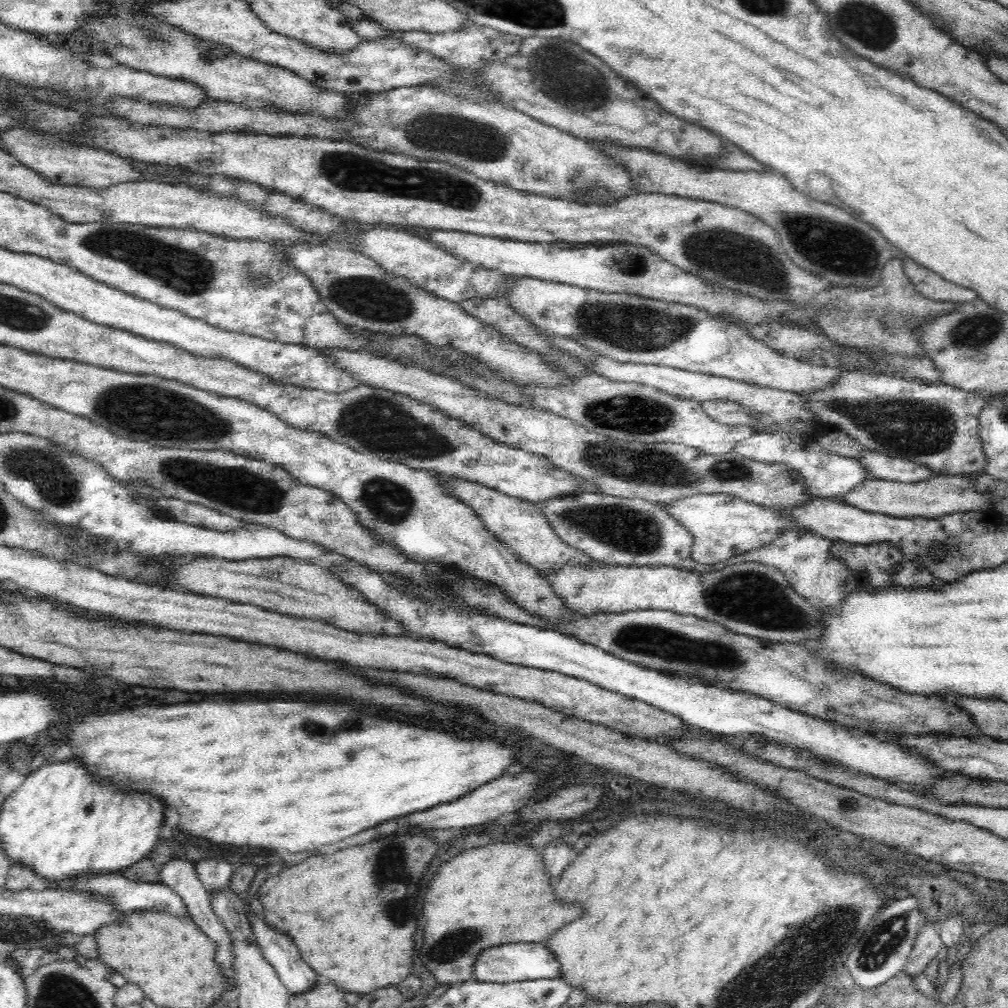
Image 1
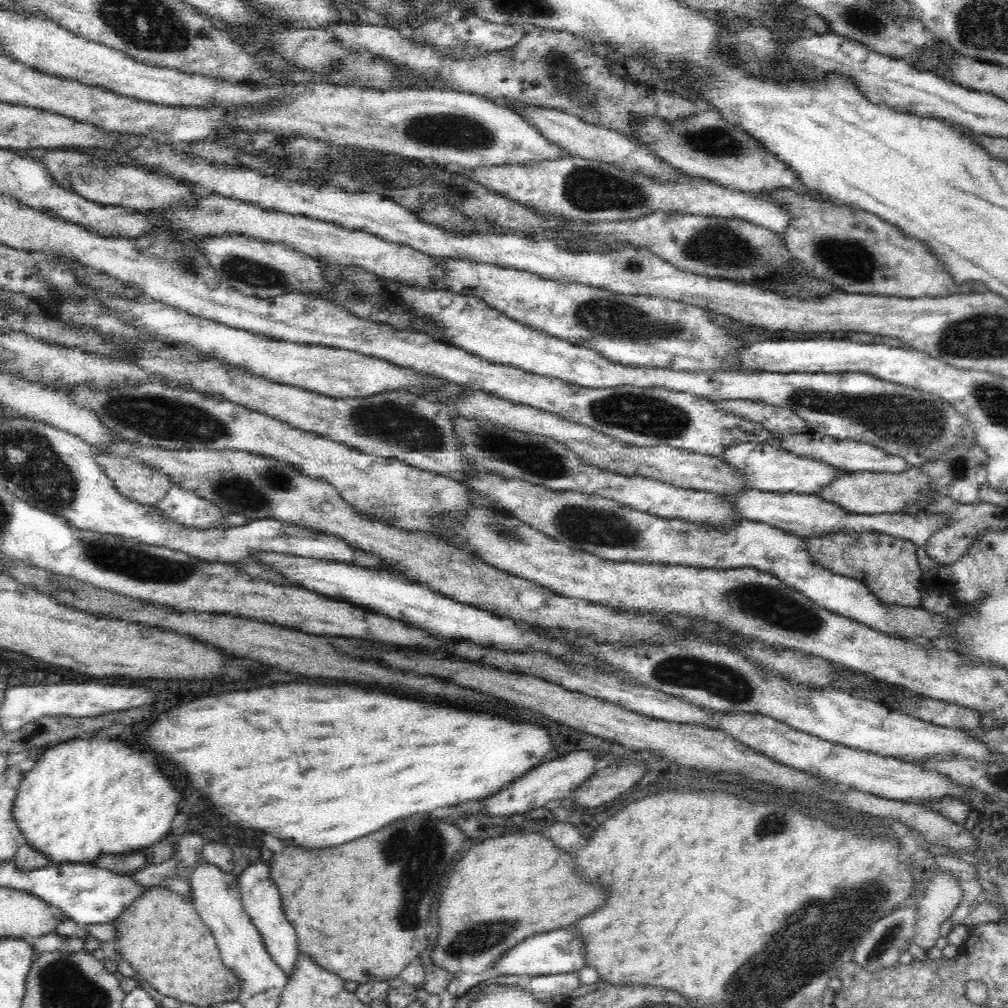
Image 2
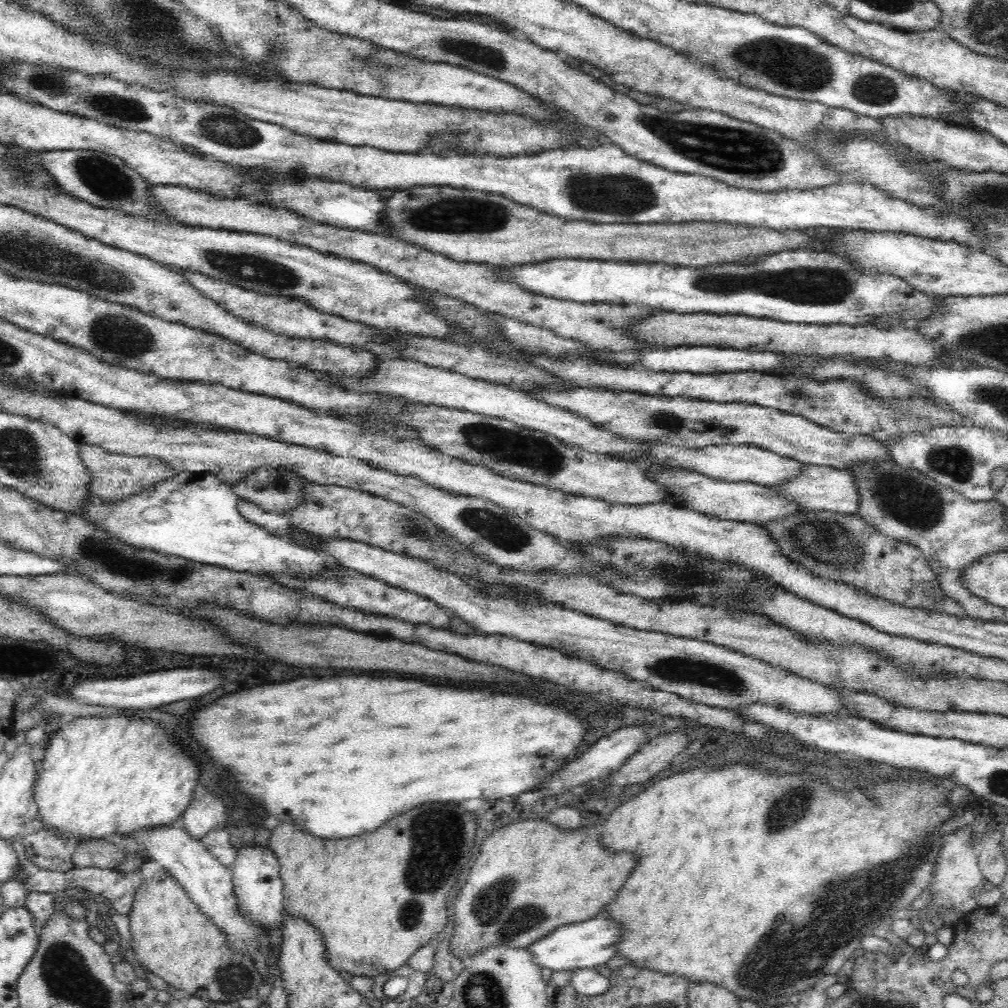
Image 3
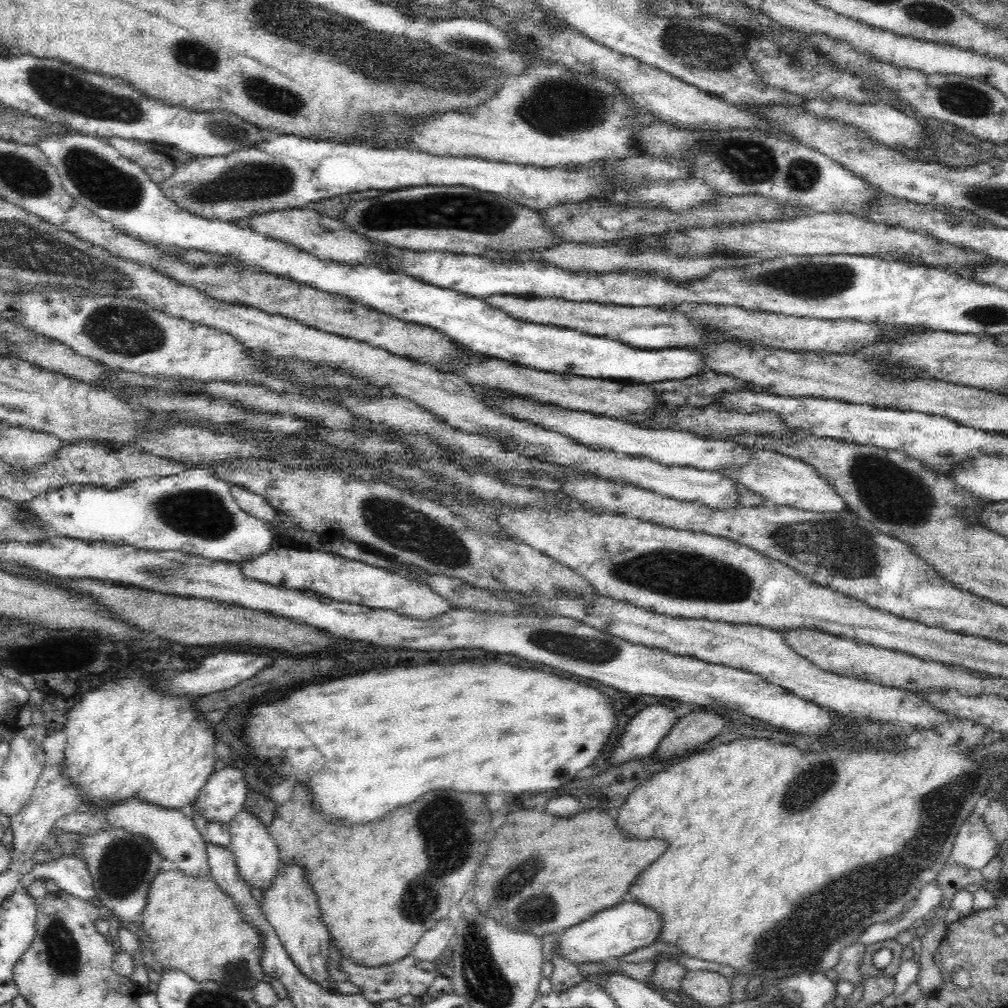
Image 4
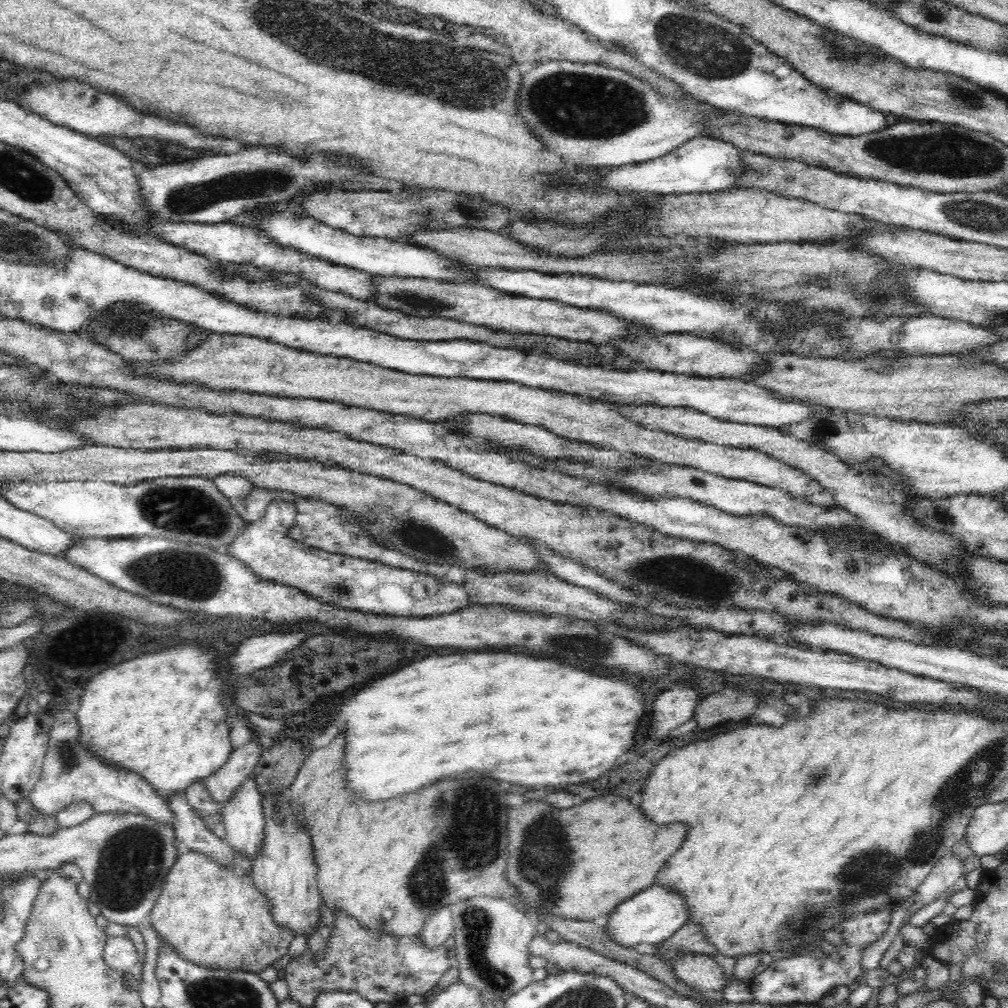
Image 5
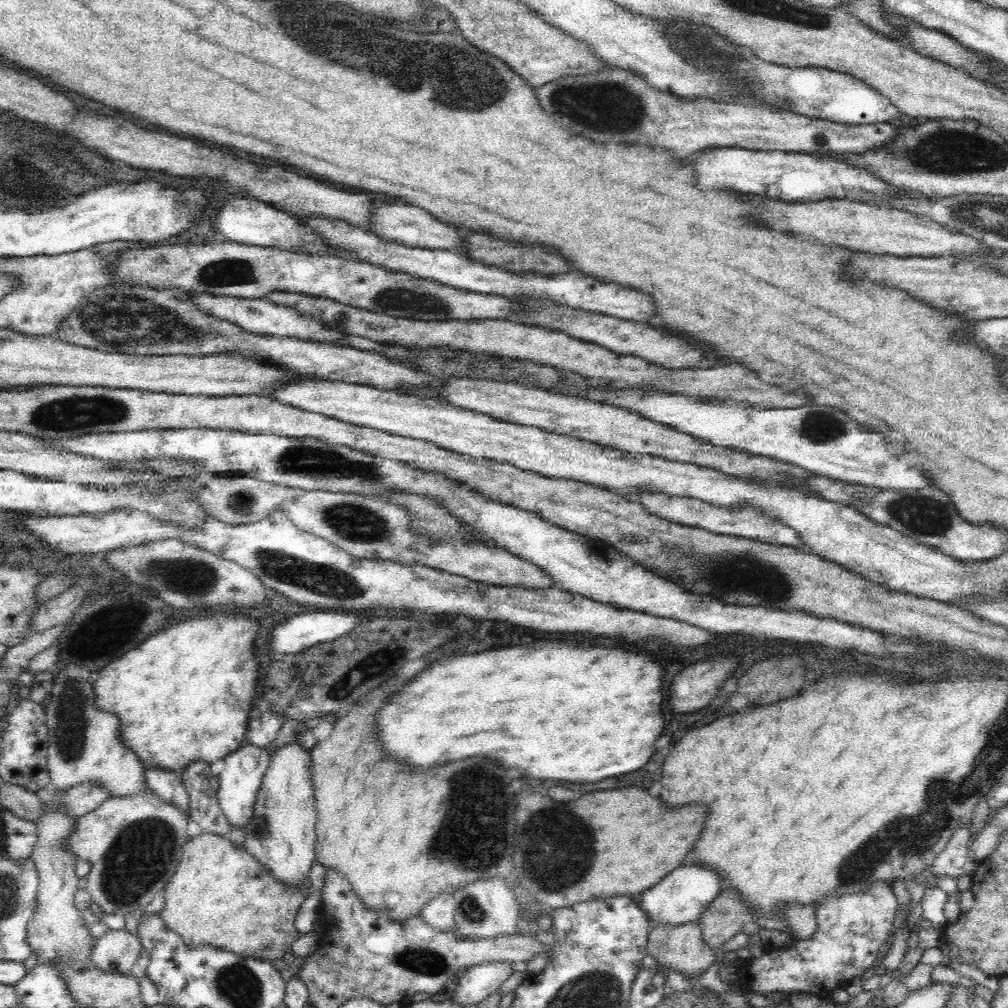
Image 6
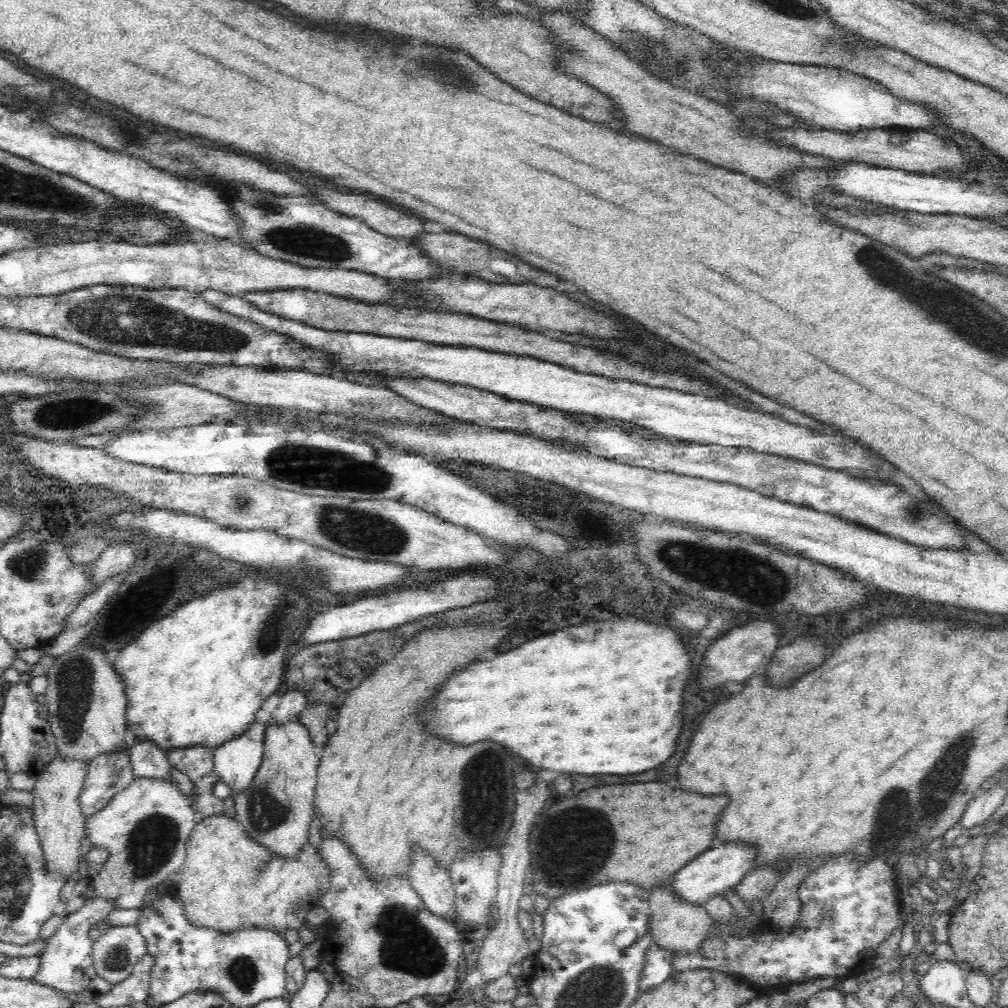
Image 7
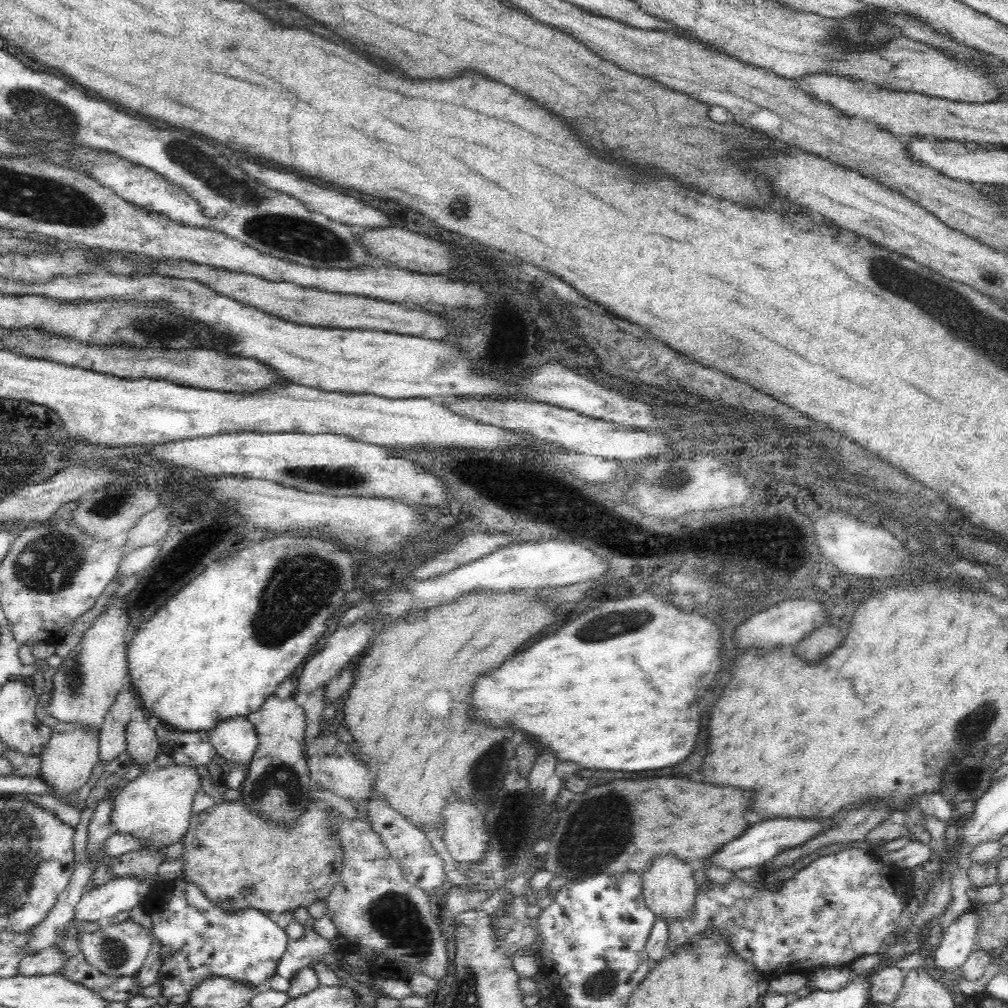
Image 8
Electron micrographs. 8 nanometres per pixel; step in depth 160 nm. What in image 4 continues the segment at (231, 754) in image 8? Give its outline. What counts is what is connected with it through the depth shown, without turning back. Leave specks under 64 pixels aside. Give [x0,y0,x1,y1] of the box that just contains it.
[229,811,280,891]

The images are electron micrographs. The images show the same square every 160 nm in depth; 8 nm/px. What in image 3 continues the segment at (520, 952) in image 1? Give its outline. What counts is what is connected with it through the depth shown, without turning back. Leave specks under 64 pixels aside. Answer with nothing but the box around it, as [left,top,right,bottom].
[528,913,621,972]

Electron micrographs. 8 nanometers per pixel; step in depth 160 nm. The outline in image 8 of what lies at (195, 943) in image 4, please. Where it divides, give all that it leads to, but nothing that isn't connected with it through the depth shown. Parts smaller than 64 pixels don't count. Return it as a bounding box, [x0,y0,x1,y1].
[180,802,343,918]

